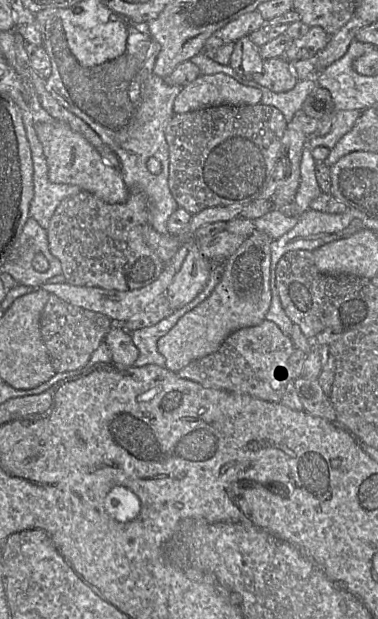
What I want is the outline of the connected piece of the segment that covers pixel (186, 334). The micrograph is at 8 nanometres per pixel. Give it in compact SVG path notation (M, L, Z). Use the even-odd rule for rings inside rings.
M254 230L239 248L224 262L224 272L212 293L190 312L182 316L170 331L157 342L158 352L165 358L165 367L177 373L192 361L216 352L233 332L259 325L271 303L270 241L259 230Z

